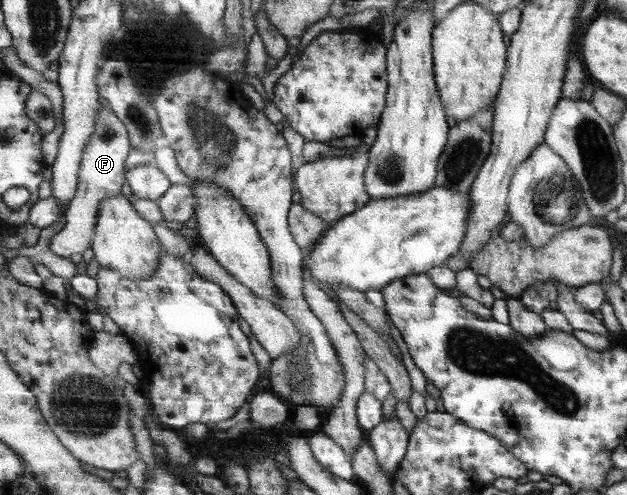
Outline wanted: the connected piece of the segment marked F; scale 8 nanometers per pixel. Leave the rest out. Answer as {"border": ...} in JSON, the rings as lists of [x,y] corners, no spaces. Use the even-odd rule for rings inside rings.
{"border":[[[103,109],[96,122],[95,134],[87,143],[82,160],[78,194],[66,210],[66,220],[61,232],[53,236],[49,248],[57,256],[71,260],[74,254],[85,254],[94,246],[94,236],[98,230],[100,206],[108,196],[121,194],[125,186],[127,156],[131,146],[130,132],[126,124],[110,109]]]}

